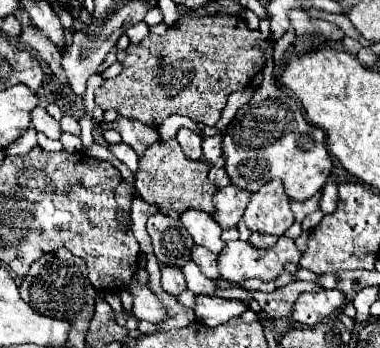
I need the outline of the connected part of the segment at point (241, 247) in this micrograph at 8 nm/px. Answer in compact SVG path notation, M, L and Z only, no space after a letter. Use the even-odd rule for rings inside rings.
M281 236L273 248L259 250L249 242L229 242L227 248L219 254L221 278L229 282L243 282L247 278L259 278L263 282L275 280L285 262L299 262L301 252L295 248L295 242L287 236Z

